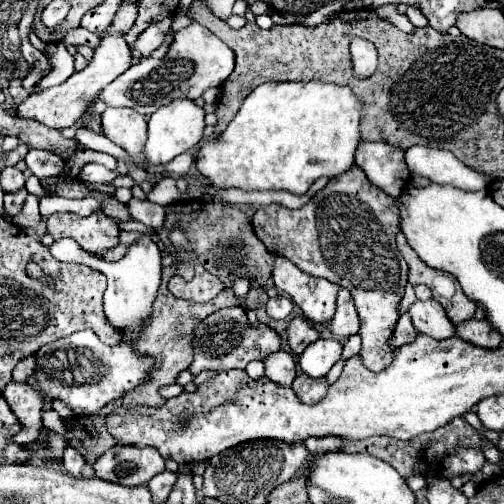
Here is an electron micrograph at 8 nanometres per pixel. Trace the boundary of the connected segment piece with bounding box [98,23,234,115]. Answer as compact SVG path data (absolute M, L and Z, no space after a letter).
M190 23L188 27L174 33L174 41L162 59L142 59L118 75L112 83L108 83L98 99L108 107L130 107L140 115L152 115L158 107L180 99L192 97L198 99L208 87L222 85L234 69L234 55L230 47L220 41L214 33L204 29L198 23Z

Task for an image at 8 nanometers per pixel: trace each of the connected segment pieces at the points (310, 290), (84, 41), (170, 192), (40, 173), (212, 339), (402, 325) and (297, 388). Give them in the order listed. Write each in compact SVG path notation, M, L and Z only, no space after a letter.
M284 257L274 259L272 279L276 289L286 291L312 323L326 323L332 319L336 311L336 297L342 289L340 285L306 275Z
M78 27L78 29L68 31L68 33L64 35L62 43L64 43L64 45L74 45L74 47L78 47L78 45L88 45L88 47L96 49L96 47L100 45L100 35L88 31L88 29Z
M166 177L158 185L154 185L154 189L146 195L146 199L152 203L158 203L158 205L168 205L168 203L184 199L184 195L176 189L176 181Z
M30 149L26 155L26 165L28 169L38 177L58 177L64 171L64 159L52 151L38 151Z
M228 307L212 313L212 317L204 319L196 327L196 353L190 371L198 375L206 369L216 369L216 371L246 369L250 361L254 359L264 361L270 353L276 353L278 349L280 349L280 337L276 331L272 331L266 325L258 325L258 329L252 329L248 325L248 317L242 307Z
M404 313L400 317L400 321L396 323L396 329L394 329L394 335L392 335L392 345L396 345L396 347L408 345L408 343L412 343L416 339L416 335L418 335L418 331L414 329L410 315Z
M300 373L292 385L294 393L298 395L298 399L302 403L308 403L308 405L314 405L318 401L322 401L322 397L326 395L328 391L328 383L326 379L312 379L312 377L306 377L304 373Z

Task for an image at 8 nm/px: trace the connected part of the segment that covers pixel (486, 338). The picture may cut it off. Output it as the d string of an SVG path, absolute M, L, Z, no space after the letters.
M468 319L458 323L456 335L472 345L486 349L496 349L502 343L502 335L486 319Z

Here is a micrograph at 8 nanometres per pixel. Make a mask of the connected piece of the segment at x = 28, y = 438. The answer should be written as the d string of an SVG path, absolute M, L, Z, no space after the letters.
M12 381L4 389L4 397L6 397L10 409L16 413L16 417L22 423L22 431L14 437L14 441L20 445L34 443L44 427L42 425L44 395L28 383Z

